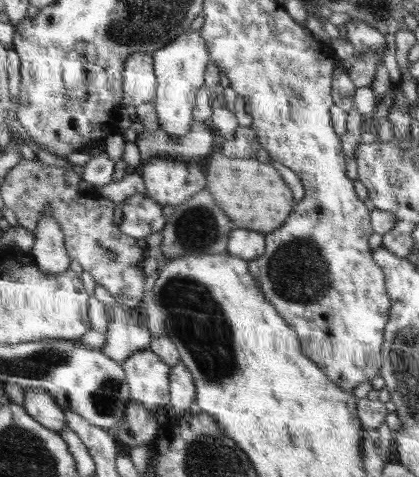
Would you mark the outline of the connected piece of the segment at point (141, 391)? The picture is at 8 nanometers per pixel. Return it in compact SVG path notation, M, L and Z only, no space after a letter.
M142 350L132 353L128 359L120 363L123 367L126 383L129 387L130 401L138 402L153 412L158 407L164 407L169 402L169 377L171 366L164 363L151 350Z

